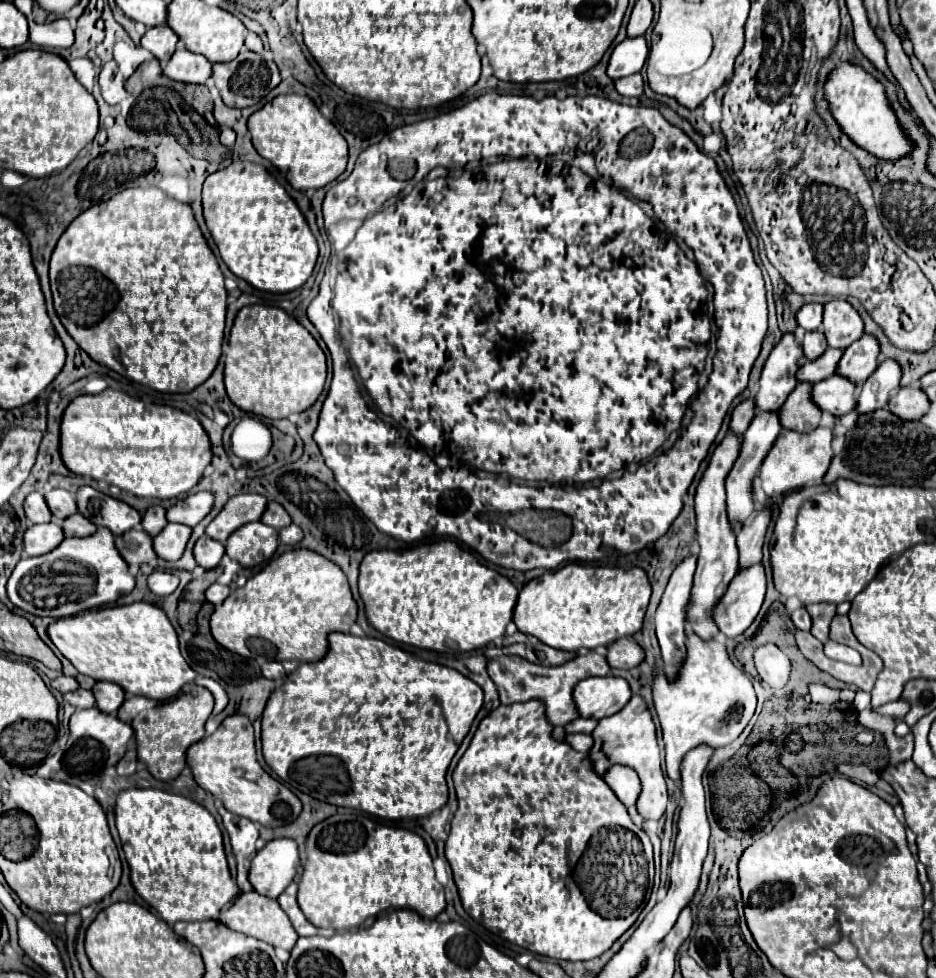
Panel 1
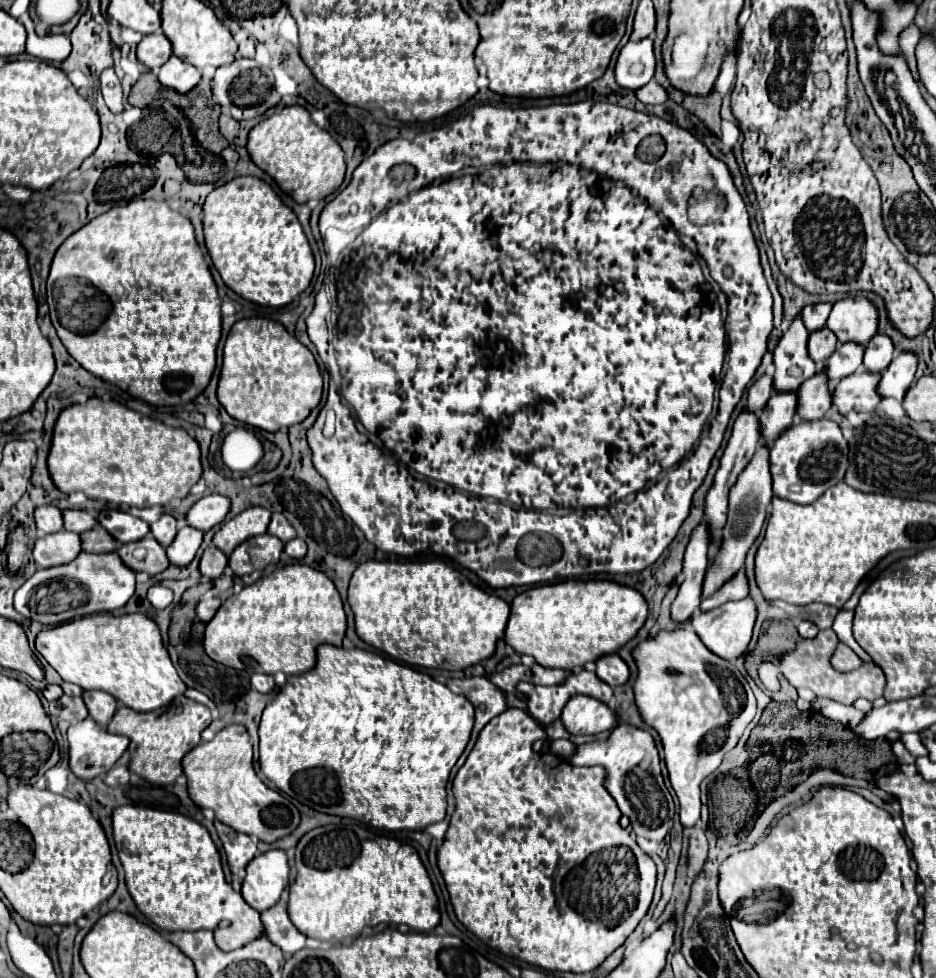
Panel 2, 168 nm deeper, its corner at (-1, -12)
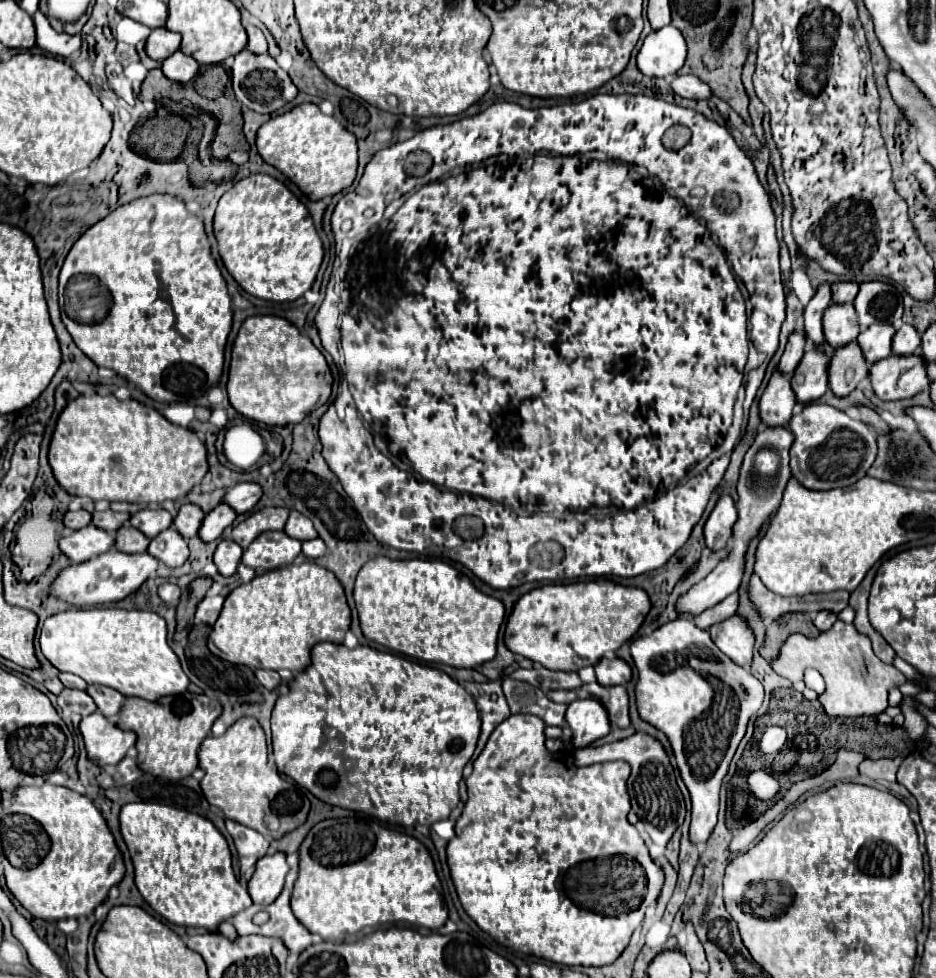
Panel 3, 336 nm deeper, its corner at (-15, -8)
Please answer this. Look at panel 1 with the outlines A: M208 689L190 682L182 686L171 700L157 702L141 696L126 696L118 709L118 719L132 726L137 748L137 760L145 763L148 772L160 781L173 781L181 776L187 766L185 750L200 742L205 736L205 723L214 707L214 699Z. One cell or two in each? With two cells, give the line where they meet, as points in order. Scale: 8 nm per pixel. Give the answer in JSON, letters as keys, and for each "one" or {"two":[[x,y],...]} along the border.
{"A":"one"}

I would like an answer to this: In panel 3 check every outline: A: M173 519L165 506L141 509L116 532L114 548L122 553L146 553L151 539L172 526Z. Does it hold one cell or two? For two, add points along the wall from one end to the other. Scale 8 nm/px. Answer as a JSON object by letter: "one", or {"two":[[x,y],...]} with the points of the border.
{"A":{"two":[[130,522],[132,526],[140,530],[150,540]]}}

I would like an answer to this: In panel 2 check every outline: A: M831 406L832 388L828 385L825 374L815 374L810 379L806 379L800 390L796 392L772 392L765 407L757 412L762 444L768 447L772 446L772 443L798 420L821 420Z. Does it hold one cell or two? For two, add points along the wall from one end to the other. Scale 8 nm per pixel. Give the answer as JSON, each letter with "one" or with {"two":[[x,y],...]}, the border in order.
{"A":{"two":[[796,391],[795,416],[798,419]]}}

